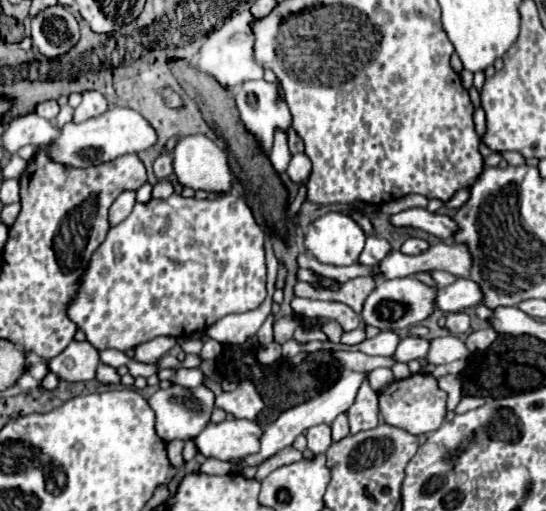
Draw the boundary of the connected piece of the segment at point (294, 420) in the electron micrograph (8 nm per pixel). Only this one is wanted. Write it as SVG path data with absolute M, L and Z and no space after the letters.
M346 371L346 373L338 379L338 383L332 385L330 389L326 389L324 393L316 395L314 399L310 399L310 401L306 401L306 403L302 403L302 405L296 405L296 407L284 411L274 423L270 423L270 425L264 427L264 435L262 435L262 441L260 441L260 453L244 457L244 459L240 461L240 465L260 465L260 463L264 463L266 459L270 459L276 451L280 451L280 449L284 449L284 447L290 447L292 441L294 441L300 433L304 433L306 429L310 429L310 427L314 427L314 425L320 425L320 423L332 423L340 413L346 413L346 411L350 409L350 405L352 405L354 399L356 399L356 393L358 393L358 389L360 389L360 385L364 383L366 377L368 377L366 371L364 371L364 373Z

